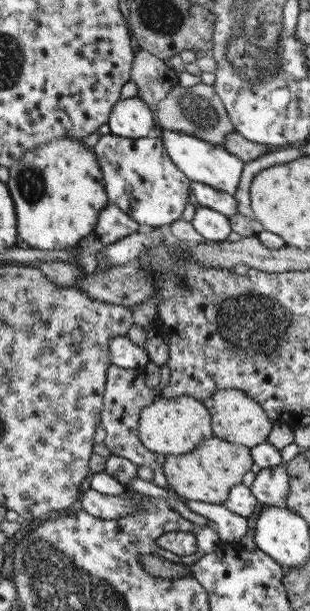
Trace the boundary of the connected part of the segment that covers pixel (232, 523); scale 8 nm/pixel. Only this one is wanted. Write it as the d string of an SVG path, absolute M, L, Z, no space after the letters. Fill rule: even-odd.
M181 497L180 499L191 512L205 516L214 522L219 541L239 542L251 525L251 520L230 512L223 504L213 505L195 500L186 500L186 498Z

